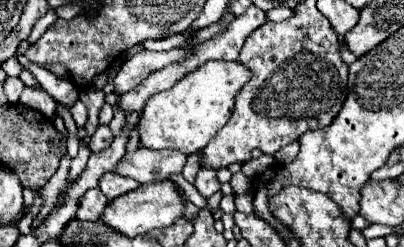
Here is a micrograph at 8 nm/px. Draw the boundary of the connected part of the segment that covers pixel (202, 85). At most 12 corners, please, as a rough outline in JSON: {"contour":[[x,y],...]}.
{"contour":[[218,60],[146,102],[140,146],[202,150],[248,68]]}

